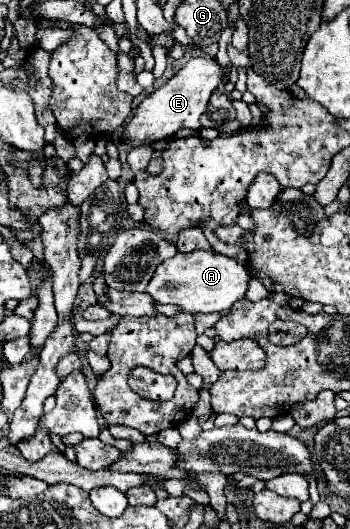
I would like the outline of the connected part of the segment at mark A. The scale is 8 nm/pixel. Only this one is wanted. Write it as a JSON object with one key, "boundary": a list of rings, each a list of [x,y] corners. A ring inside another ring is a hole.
{"boundary":[[[193,250],[185,254],[177,252],[173,258],[157,266],[147,286],[147,292],[153,296],[155,302],[175,304],[191,314],[223,312],[229,310],[235,304],[235,300],[241,300],[245,296],[249,280],[251,280],[249,268],[245,264],[239,264],[235,258],[229,258],[219,252]]]}

